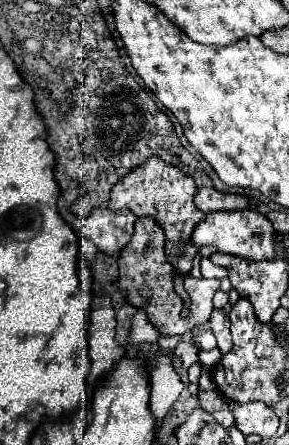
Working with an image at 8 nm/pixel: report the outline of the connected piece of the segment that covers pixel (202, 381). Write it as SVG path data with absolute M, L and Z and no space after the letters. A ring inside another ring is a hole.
M203 367L201 376L199 378L199 388L201 390L218 390L217 385L215 384L212 377L212 368L211 367Z

